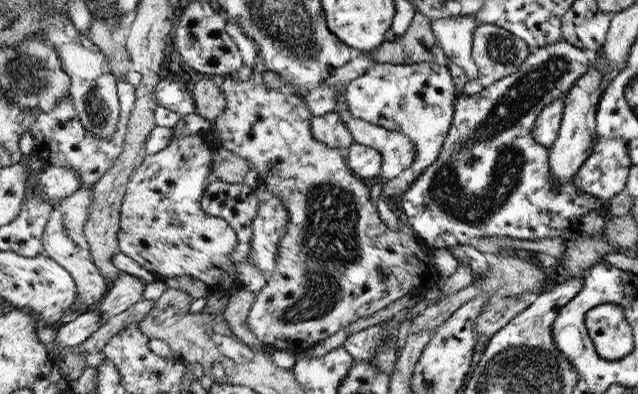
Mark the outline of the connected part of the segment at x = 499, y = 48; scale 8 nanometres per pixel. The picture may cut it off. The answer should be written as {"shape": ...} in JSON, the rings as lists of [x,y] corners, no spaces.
{"shape":[[[478,24],[473,38],[472,58],[479,74],[474,80],[466,82],[462,94],[476,95],[476,93],[504,78],[504,76],[516,72],[524,60],[528,58],[531,51],[524,40],[512,34],[508,29],[496,26],[495,24]]]}

